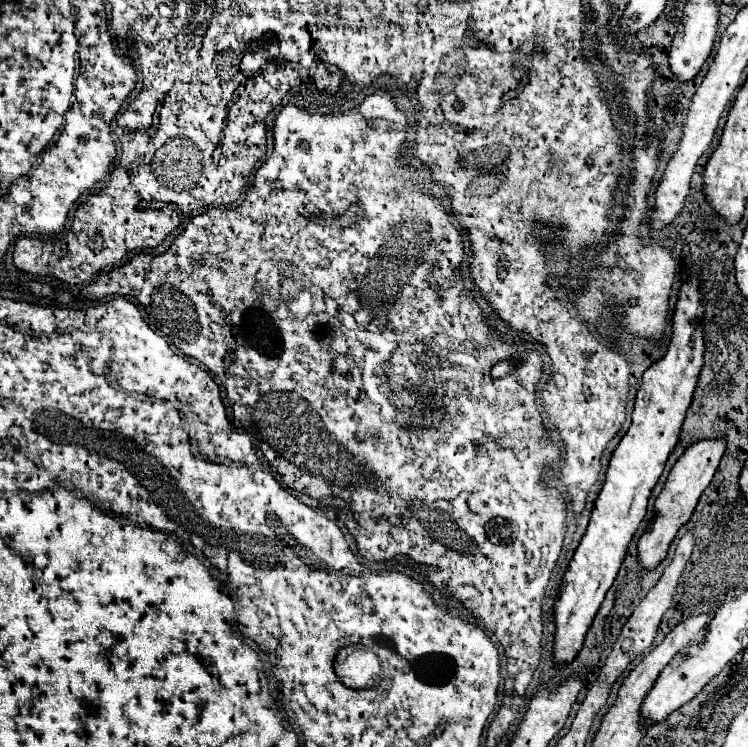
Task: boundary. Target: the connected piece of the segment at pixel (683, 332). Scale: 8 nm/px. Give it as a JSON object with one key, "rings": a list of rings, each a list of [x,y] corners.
{"rings":[[[694,268],[692,278],[680,290],[668,352],[662,360],[654,362],[640,380],[632,424],[610,458],[606,480],[598,498],[594,500],[594,510],[590,514],[586,534],[580,540],[574,558],[562,578],[560,592],[554,602],[554,664],[570,664],[578,656],[584,644],[584,636],[620,570],[628,542],[646,514],[650,492],[664,470],[668,454],[678,442],[680,426],[692,404],[704,352],[702,322],[698,318],[702,314],[702,300],[696,288],[698,280],[698,268]]]}

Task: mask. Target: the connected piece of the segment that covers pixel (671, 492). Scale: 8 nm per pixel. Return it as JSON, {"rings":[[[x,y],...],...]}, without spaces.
{"rings":[[[720,438],[720,440],[700,440],[692,446],[688,446],[686,452],[672,466],[670,476],[668,476],[660,496],[654,502],[654,510],[656,510],[654,522],[652,522],[650,530],[646,530],[642,534],[642,538],[638,540],[638,564],[640,564],[642,570],[656,568],[666,558],[668,546],[672,544],[676,532],[690,520],[690,516],[692,516],[692,512],[698,504],[700,494],[706,490],[706,486],[710,484],[718,464],[720,464],[720,458],[722,458],[724,450],[726,450],[724,438]]]}

